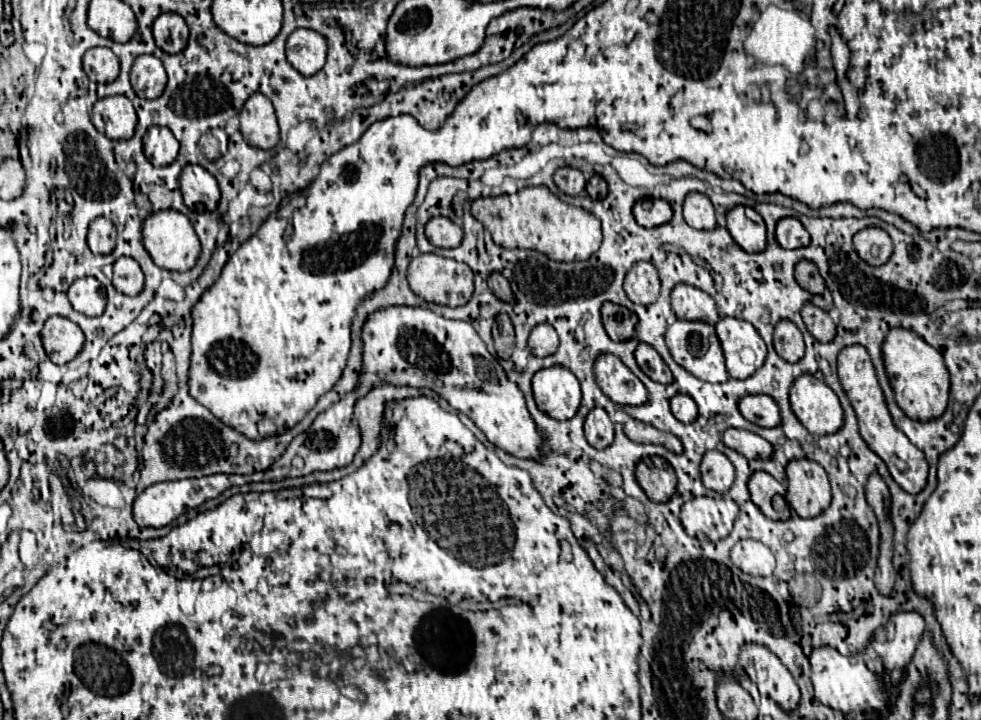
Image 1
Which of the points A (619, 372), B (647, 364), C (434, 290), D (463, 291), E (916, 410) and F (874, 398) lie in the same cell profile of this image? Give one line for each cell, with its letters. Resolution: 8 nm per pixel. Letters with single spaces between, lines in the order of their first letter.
A
B
C D
E
F

